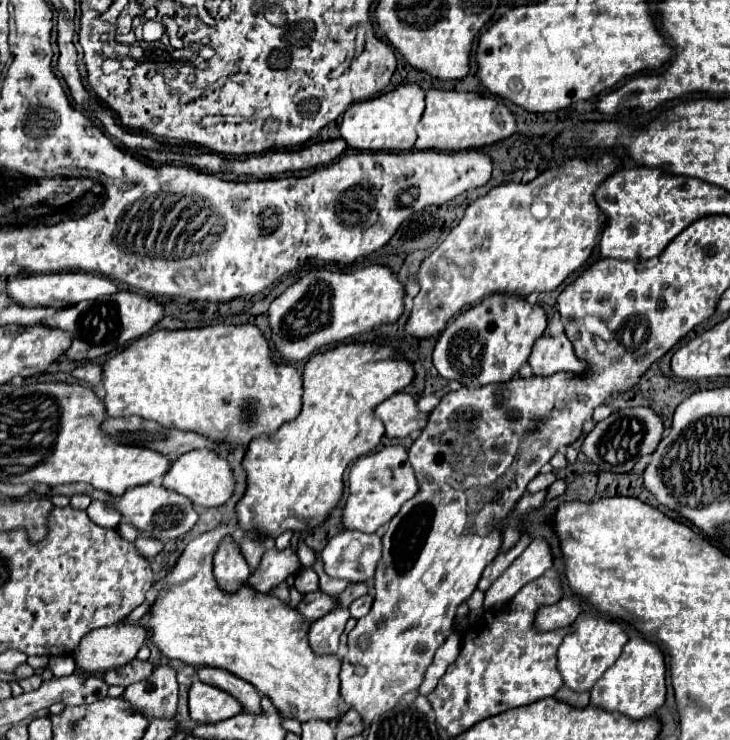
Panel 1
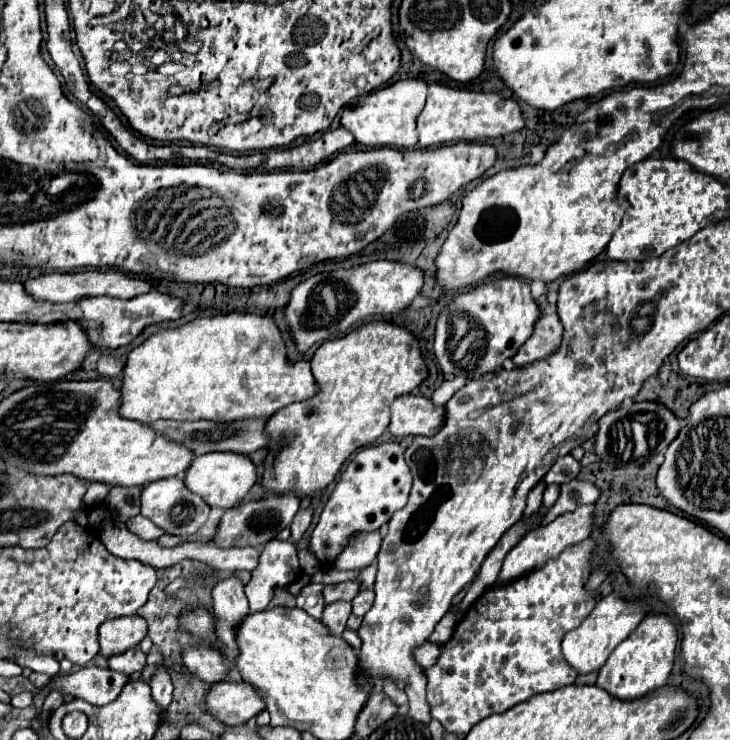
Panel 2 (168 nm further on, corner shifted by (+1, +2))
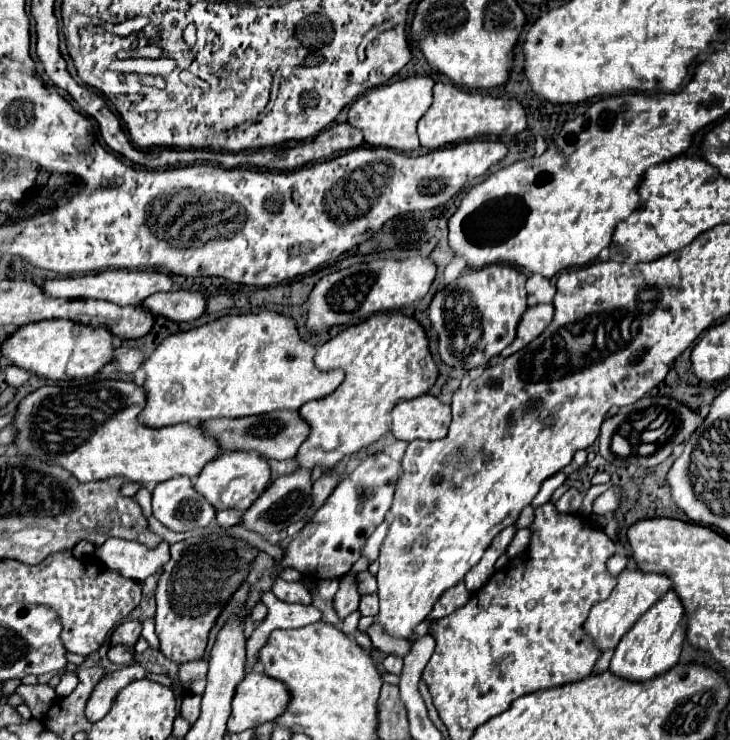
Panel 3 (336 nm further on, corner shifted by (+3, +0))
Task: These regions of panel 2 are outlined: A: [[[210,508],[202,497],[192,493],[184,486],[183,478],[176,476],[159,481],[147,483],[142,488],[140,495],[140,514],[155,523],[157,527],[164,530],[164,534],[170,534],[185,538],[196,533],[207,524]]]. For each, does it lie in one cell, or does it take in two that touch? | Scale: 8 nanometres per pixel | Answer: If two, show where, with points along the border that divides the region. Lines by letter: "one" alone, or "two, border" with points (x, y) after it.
A: one

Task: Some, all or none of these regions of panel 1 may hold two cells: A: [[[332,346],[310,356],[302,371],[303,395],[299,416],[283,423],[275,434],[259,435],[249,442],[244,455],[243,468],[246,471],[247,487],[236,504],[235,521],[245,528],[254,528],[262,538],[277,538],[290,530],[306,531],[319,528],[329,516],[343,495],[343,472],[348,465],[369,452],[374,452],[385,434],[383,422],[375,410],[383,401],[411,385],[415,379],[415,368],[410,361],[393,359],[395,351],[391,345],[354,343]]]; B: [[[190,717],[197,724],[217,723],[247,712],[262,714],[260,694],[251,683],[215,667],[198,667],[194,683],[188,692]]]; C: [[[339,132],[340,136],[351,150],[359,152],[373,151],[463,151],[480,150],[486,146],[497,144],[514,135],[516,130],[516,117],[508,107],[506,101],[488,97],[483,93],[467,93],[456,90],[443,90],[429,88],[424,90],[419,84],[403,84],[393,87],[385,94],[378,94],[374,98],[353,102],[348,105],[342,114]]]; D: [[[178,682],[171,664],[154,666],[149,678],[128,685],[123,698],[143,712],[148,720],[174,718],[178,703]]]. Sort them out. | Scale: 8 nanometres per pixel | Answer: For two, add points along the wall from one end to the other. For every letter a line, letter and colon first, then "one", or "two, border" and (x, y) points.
A: one
B: two, border (195, 679), (197, 678), (202, 682), (226, 690), (242, 705), (244, 711)
C: two, border (426, 90), (424, 109), (415, 127), (416, 139), (413, 146), (414, 149)
D: one

